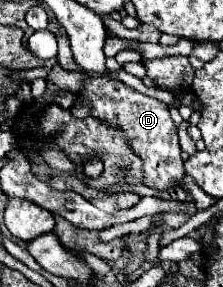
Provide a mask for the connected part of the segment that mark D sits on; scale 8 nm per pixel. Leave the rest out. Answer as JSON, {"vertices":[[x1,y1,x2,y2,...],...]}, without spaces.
{"vertices":[[107,76,85,78,77,102,87,104,91,108,93,118,107,122,107,126,115,126,117,130,123,130,123,136,127,138,131,150,143,162,143,184,145,186,163,192,183,182,185,170,183,170,177,130,171,120,169,106,165,102,145,96,129,88,127,84,107,78]]}

